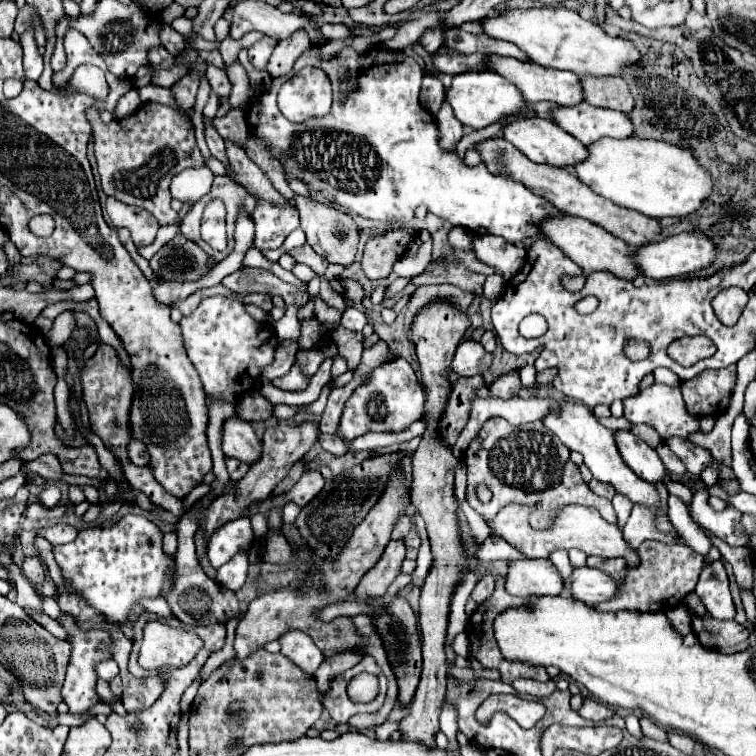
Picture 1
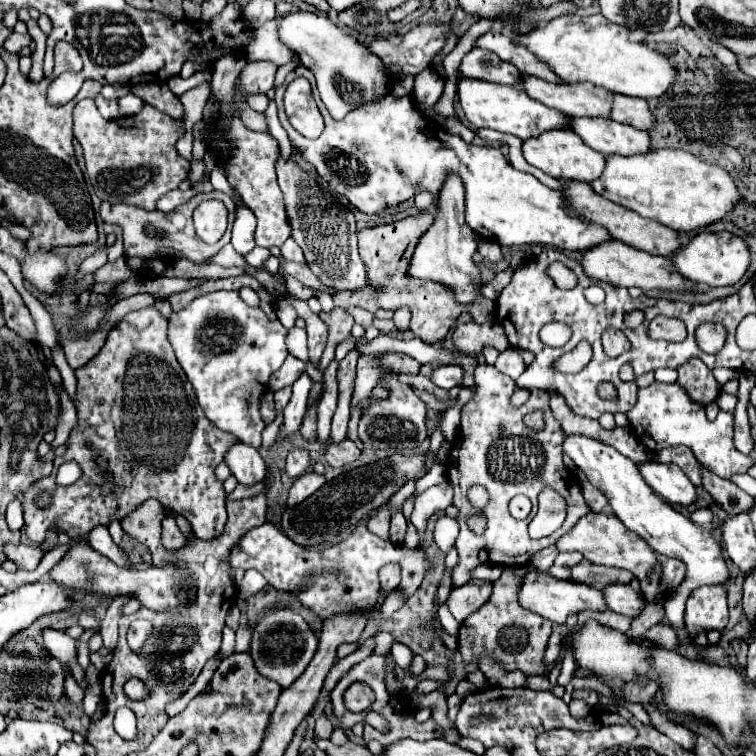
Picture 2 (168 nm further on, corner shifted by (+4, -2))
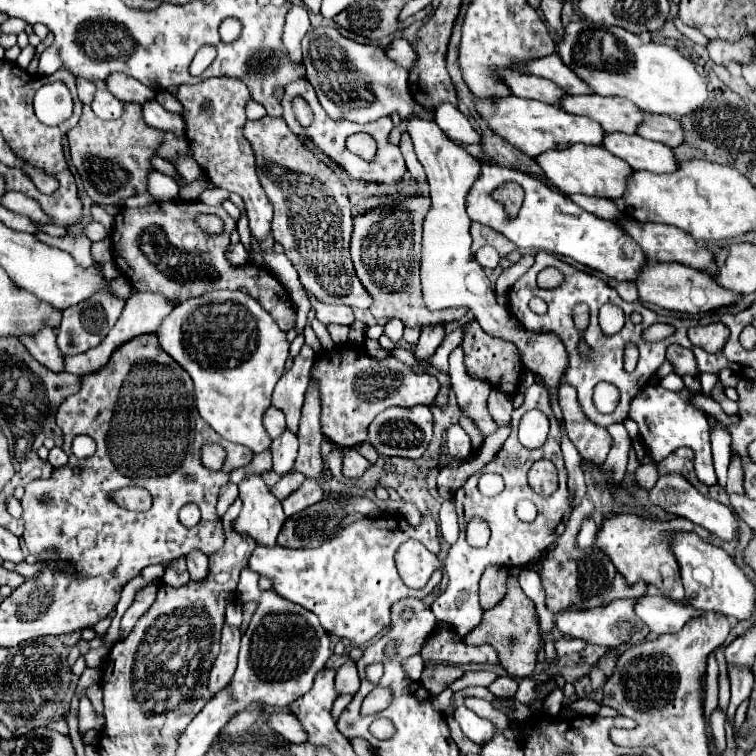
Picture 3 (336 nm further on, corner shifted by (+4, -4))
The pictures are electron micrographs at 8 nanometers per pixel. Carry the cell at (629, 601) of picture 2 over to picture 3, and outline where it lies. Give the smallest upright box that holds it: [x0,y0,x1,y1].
[635,595,703,633]

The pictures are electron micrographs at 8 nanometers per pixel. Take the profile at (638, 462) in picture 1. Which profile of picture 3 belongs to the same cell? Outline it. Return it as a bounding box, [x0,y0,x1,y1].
[649,475,739,541]

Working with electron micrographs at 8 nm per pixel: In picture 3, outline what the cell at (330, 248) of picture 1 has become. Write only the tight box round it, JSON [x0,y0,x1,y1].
[245,115,373,309]

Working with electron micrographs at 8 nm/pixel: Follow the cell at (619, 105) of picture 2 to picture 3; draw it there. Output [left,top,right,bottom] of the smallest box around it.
[637,115,683,147]

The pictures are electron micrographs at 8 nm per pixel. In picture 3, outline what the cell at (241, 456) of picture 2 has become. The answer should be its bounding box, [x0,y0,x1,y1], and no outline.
[233,475,285,547]

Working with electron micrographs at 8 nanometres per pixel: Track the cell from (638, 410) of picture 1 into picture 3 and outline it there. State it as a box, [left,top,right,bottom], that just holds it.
[631,385,717,485]

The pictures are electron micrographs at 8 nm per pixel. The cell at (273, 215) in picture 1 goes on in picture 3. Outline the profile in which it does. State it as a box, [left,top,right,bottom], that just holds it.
[175,77,273,239]

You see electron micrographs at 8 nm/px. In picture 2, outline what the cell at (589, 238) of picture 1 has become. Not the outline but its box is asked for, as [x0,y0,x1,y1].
[581,239,699,291]

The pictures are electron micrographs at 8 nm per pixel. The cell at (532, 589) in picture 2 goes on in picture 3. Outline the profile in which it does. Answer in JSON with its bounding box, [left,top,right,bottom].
[555,599,649,649]

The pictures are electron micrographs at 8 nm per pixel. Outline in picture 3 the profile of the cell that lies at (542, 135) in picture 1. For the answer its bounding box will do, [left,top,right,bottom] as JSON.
[535,145,633,201]

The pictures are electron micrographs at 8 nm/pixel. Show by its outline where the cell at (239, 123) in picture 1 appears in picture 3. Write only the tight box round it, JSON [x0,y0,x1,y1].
[105,73,155,103]

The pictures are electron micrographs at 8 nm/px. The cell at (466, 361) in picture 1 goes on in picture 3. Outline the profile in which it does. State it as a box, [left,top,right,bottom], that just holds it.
[311,343,439,447]

